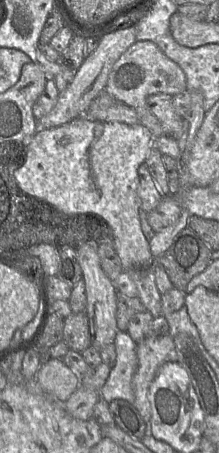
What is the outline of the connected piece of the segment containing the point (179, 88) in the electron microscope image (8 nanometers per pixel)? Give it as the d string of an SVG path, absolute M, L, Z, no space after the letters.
M136 41L116 61L107 80L105 91L137 112L140 123L147 127L154 138L164 134L162 125L147 106L147 97L164 93L171 96L187 90L186 75L182 68L168 58L152 41Z

